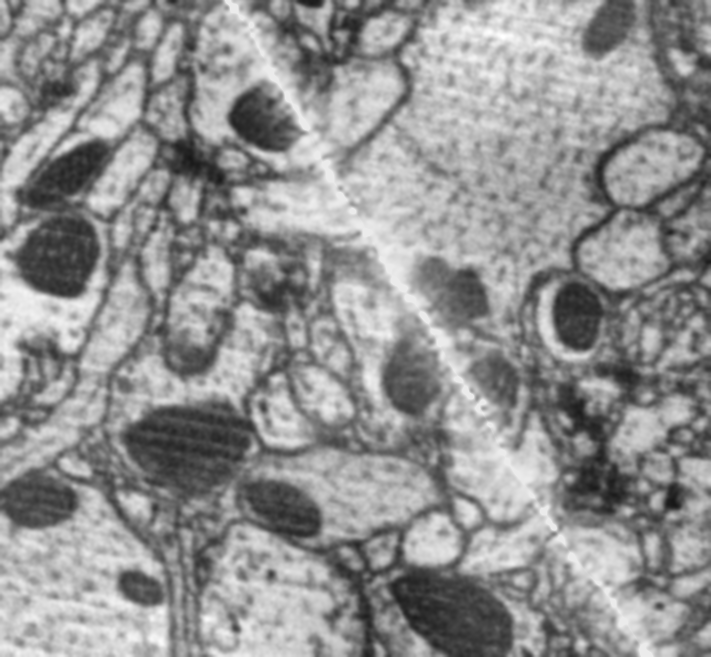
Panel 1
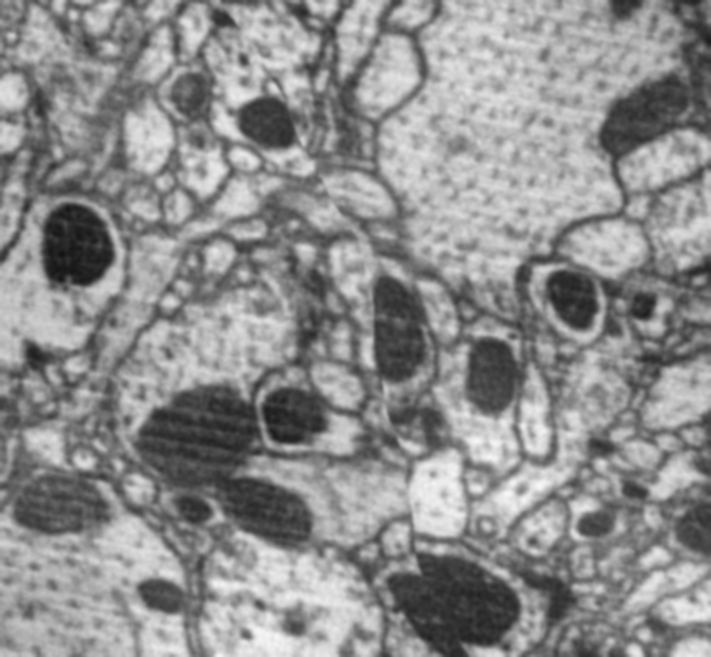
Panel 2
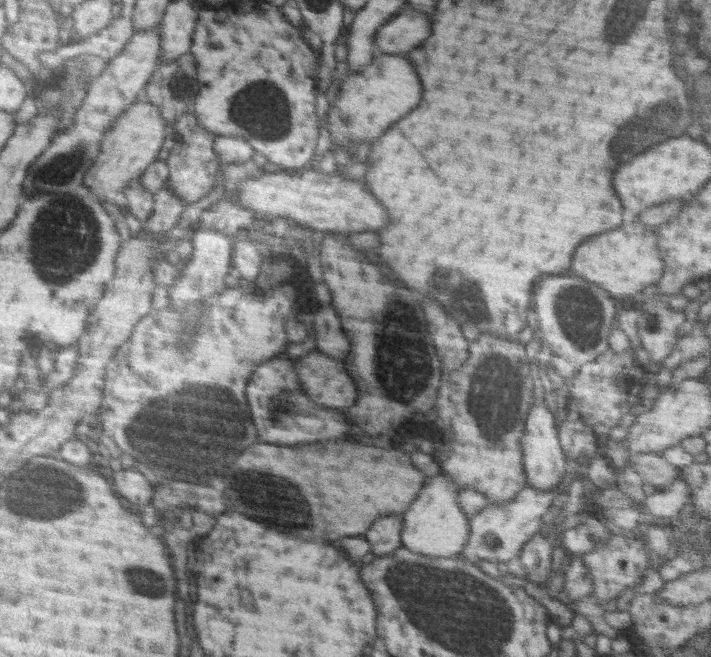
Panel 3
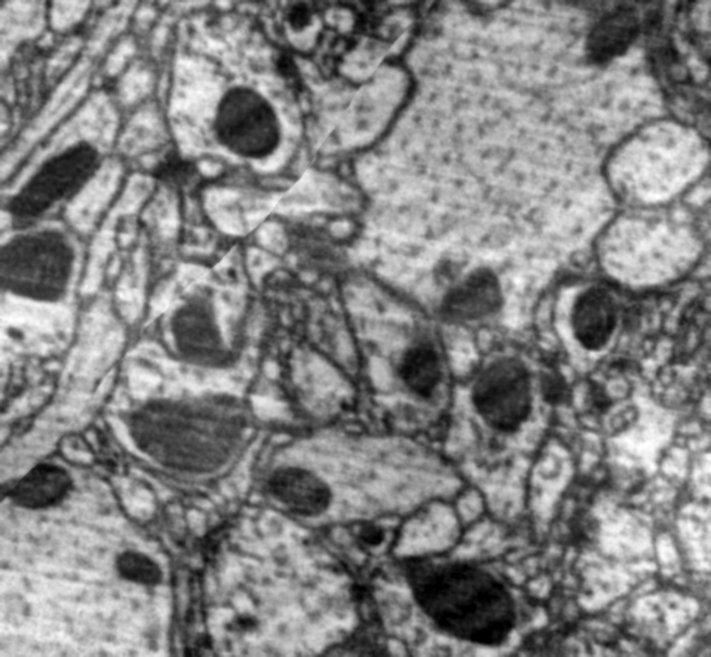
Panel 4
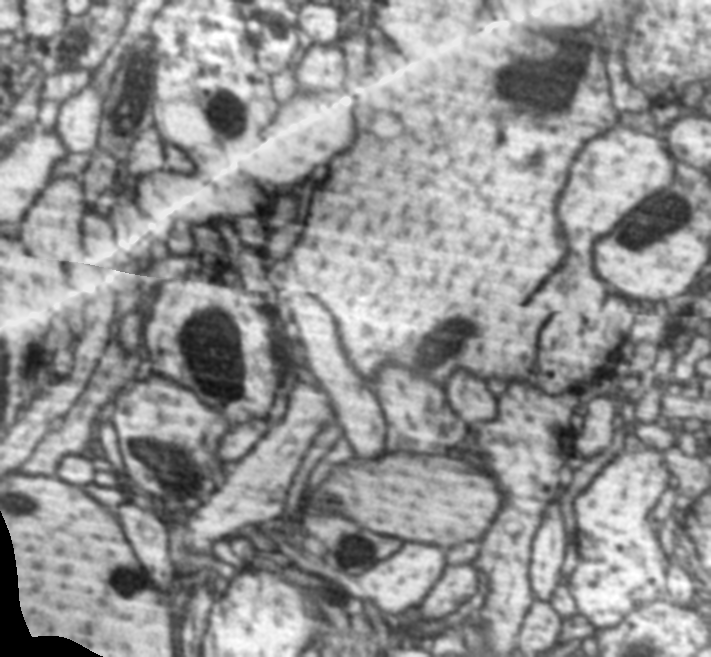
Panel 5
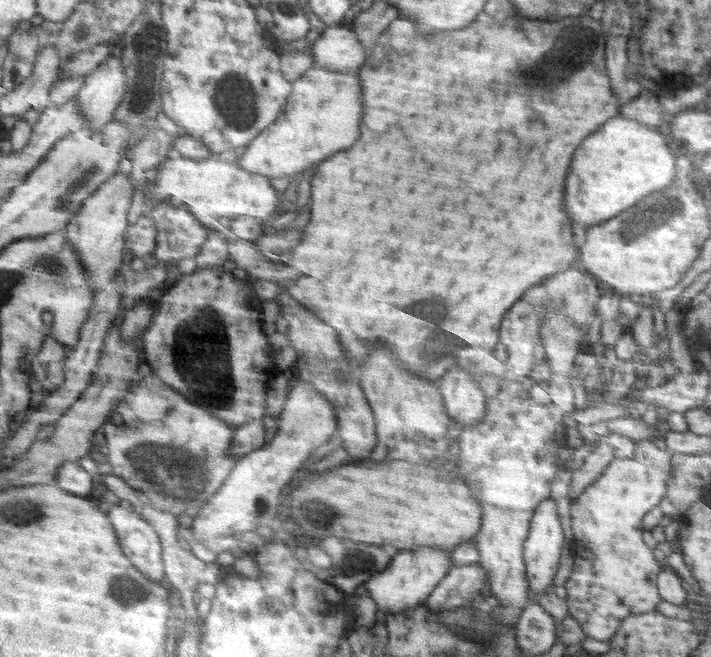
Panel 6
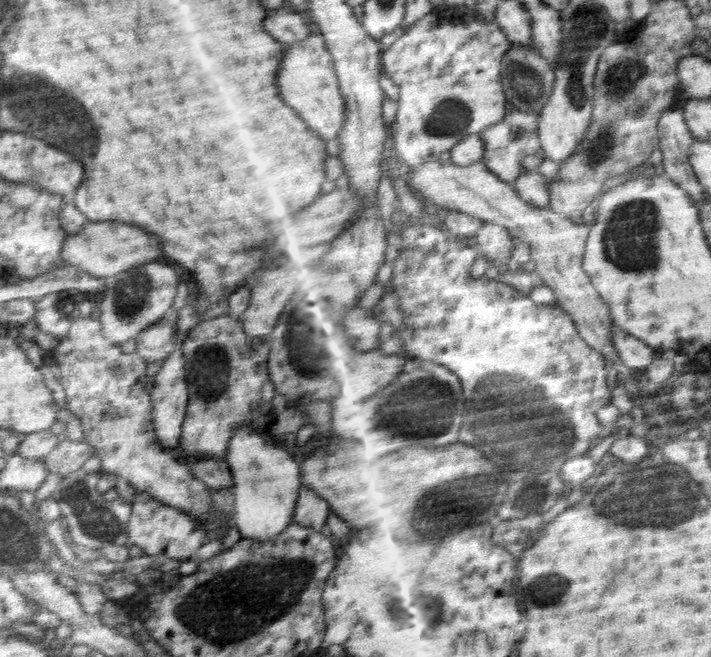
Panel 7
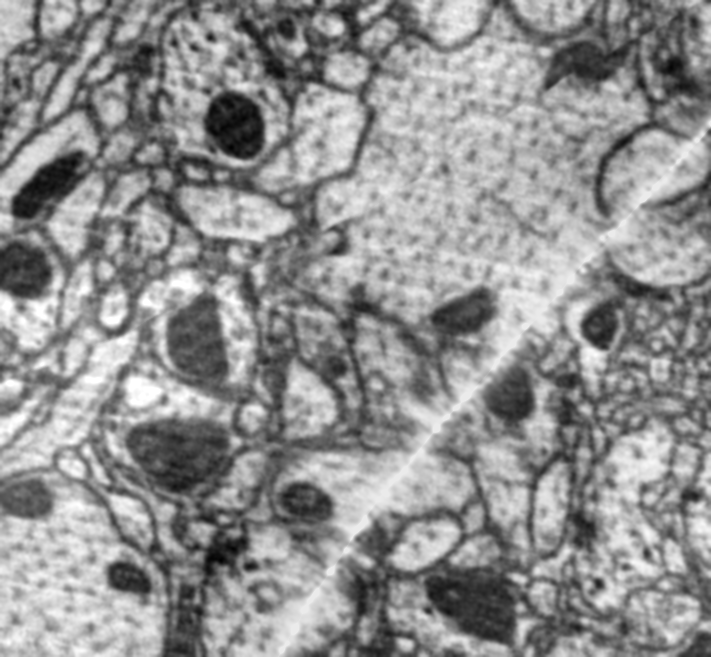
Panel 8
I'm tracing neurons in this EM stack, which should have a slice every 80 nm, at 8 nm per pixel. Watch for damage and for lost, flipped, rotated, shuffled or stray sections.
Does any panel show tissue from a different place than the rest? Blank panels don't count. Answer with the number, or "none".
none

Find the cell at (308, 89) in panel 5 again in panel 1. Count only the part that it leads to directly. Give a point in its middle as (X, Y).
(382, 34)

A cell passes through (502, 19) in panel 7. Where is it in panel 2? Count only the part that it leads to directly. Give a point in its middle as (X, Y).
(194, 22)

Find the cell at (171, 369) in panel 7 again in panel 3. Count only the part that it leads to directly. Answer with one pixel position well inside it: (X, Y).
(544, 464)

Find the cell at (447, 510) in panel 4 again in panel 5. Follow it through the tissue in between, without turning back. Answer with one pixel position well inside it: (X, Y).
(405, 580)

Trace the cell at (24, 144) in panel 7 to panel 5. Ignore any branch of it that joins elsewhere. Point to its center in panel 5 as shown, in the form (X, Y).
(613, 175)

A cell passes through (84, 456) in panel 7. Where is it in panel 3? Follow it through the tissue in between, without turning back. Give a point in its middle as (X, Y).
(655, 471)

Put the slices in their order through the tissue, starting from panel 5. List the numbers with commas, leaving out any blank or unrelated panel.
5, 6, 8, 4, 1, 3, 2, 7

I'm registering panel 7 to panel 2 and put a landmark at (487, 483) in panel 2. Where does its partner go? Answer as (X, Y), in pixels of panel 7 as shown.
(216, 488)

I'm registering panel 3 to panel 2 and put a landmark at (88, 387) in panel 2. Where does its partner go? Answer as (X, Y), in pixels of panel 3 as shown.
(84, 375)

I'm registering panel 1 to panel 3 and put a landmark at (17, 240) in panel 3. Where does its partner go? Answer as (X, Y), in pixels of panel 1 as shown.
(22, 247)

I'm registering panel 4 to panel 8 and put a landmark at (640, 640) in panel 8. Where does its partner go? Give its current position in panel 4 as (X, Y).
(632, 642)

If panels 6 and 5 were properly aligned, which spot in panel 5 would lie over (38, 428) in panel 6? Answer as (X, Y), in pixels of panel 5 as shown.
(46, 417)

